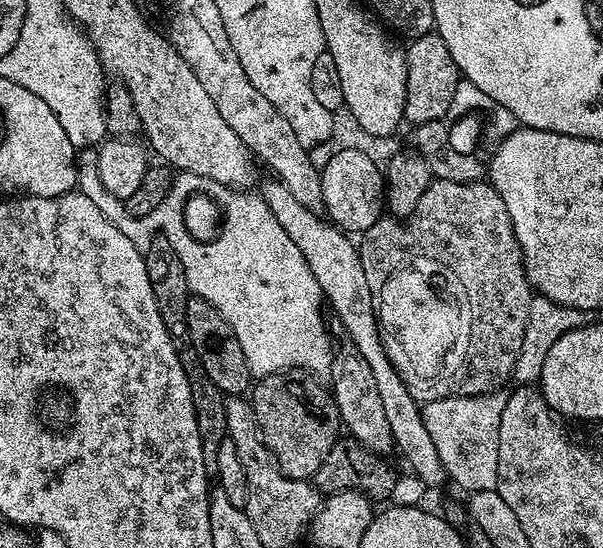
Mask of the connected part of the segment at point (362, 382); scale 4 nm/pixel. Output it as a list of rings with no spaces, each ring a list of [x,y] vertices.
[[[349,338],[343,339],[343,344],[339,348],[337,345],[334,360],[330,364],[328,380],[332,385],[334,405],[338,408],[341,427],[345,431],[347,428],[350,431],[347,433],[360,441],[370,452],[389,453],[388,450],[391,451],[395,447],[394,440],[388,426],[387,415],[384,414],[383,401],[380,399],[379,391],[376,390],[372,369]]]

